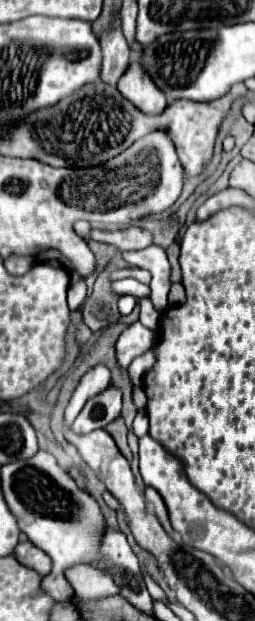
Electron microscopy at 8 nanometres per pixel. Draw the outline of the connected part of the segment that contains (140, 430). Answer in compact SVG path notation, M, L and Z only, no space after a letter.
M138 412L133 423L131 430L138 437L142 437L148 433L149 420L144 412Z

